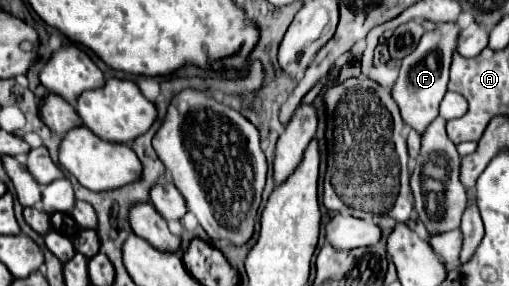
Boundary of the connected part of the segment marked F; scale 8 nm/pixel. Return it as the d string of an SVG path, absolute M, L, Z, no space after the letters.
M439 24L437 30L425 32L419 46L403 58L399 78L391 90L393 100L397 102L401 110L403 122L423 134L427 130L427 124L439 116L439 102L443 100L447 92L447 80L449 80L449 66L451 66L451 52L457 46L457 24Z

